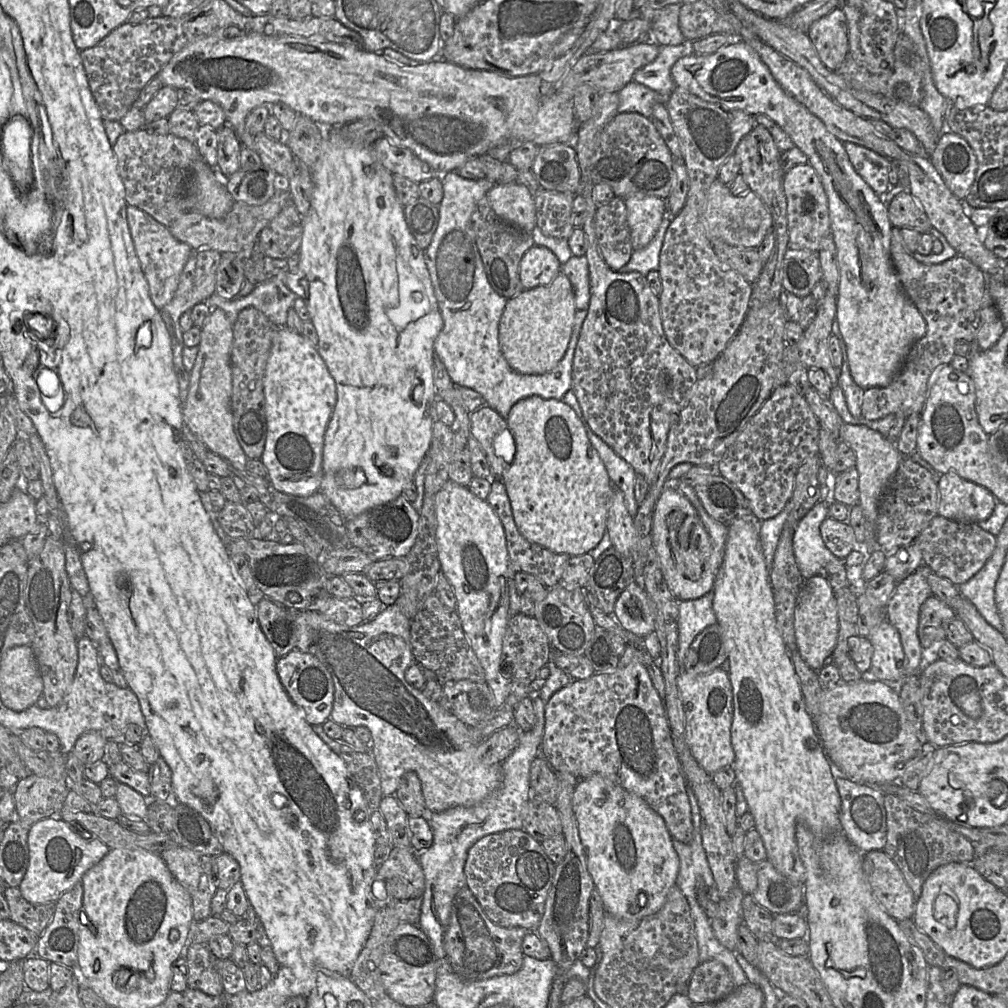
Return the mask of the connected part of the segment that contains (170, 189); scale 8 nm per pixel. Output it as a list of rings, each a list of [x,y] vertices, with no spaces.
[[[141,128],[123,132],[112,149],[124,184],[127,205],[143,210],[167,228],[187,211],[184,195],[190,167],[201,158],[194,143],[171,133],[156,135]]]

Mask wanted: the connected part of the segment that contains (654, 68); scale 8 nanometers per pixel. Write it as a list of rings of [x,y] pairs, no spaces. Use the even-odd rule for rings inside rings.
[[[684,41],[679,45],[662,45],[660,46],[657,57],[649,64],[638,69],[632,80],[627,83],[619,92],[618,112],[637,112],[647,118],[652,115],[652,108],[657,103],[666,105],[668,96],[675,87],[671,76],[673,64],[685,55],[693,54],[692,42]]]

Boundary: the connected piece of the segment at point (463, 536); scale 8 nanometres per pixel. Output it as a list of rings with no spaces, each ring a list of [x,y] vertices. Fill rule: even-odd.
[[[449,480],[436,495],[436,544],[441,570],[453,587],[456,597],[456,612],[464,633],[479,659],[493,697],[494,709],[503,704],[509,694],[512,678],[505,678],[501,672],[502,642],[509,621],[509,578],[513,578],[506,546],[504,527],[487,500],[472,494],[468,487]]]

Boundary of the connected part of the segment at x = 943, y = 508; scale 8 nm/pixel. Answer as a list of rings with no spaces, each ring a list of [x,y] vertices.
[[[954,472],[942,474],[938,480],[938,515],[946,519],[978,523],[991,516],[996,503],[988,489]]]

